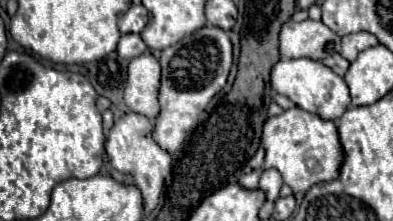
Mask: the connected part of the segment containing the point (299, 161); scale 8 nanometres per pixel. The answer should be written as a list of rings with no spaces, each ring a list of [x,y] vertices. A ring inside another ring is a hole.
[[[301,108],[285,110],[279,116],[273,116],[263,126],[263,138],[261,144],[265,148],[265,164],[260,169],[243,174],[238,183],[249,190],[257,189],[261,172],[266,168],[277,168],[283,174],[283,182],[297,192],[307,192],[317,182],[329,182],[339,176],[339,170],[343,166],[345,154],[339,142],[339,134],[333,122],[323,120],[311,112],[305,112]]]

